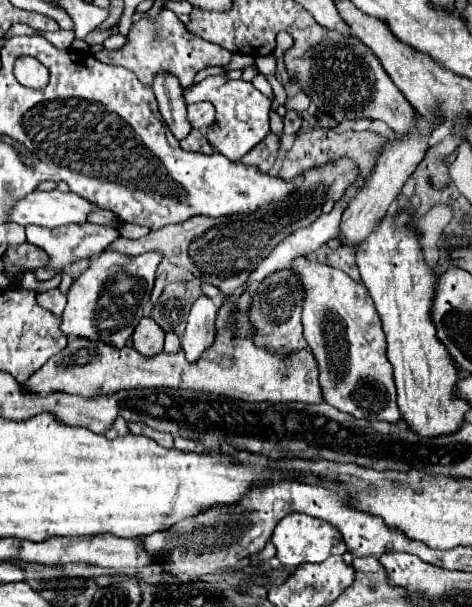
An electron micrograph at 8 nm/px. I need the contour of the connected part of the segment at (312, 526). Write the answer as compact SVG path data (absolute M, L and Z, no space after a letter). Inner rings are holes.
M292 513L292 515L284 517L274 529L272 543L276 547L276 557L286 567L298 567L302 563L322 563L332 555L346 553L344 539L334 525L330 525L322 519L316 519L316 517L308 517L304 513Z

